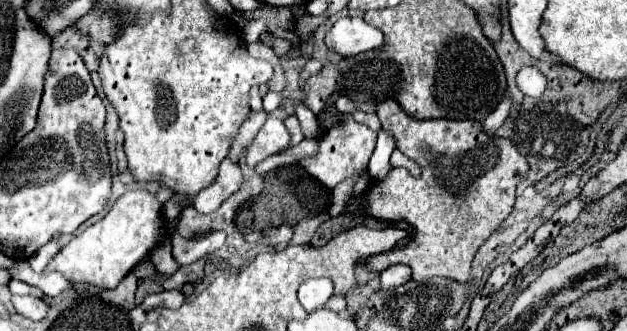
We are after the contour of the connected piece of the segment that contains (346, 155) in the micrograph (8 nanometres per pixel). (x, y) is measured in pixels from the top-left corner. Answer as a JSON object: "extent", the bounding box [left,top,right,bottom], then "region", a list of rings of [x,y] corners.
{"extent":[301,114,377,188],"region":[[[345,114],[345,120],[341,126],[327,130],[327,134],[323,134],[319,138],[319,154],[313,158],[301,160],[301,166],[311,176],[315,176],[319,182],[323,182],[327,188],[335,188],[339,182],[343,182],[355,170],[363,168],[369,162],[369,158],[375,150],[375,140],[377,140],[377,132],[373,132],[371,128],[367,128],[363,124],[357,124],[349,114]]]}

